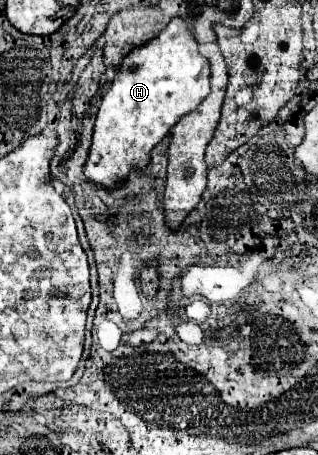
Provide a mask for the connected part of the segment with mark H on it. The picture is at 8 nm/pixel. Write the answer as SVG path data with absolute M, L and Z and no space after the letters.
M174 17L158 33L158 37L154 37L152 41L146 41L144 45L134 47L122 59L116 71L116 77L108 85L98 107L90 157L84 165L86 179L102 187L114 187L114 185L120 185L132 169L146 167L150 159L148 155L150 149L156 143L160 143L164 135L170 133L170 129L180 121L182 115L194 111L208 93L210 93L210 63L198 53L198 41L194 41L194 35L190 33L188 25L180 21L180 17Z

